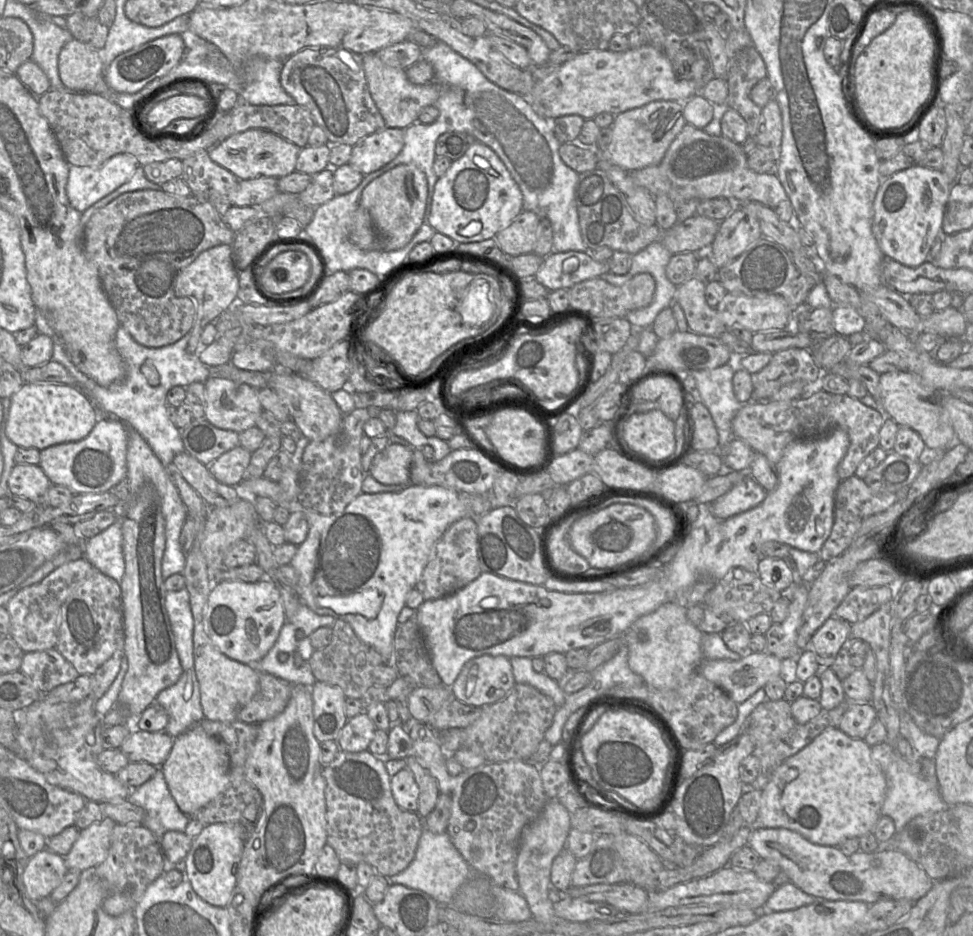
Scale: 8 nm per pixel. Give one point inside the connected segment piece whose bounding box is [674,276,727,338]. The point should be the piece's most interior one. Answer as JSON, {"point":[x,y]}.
{"point":[702,319]}

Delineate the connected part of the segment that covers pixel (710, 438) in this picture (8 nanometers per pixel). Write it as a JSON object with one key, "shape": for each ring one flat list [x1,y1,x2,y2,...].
{"shape":[[697,401,690,410,693,422,693,450,718,451,719,435,712,416,706,406]]}

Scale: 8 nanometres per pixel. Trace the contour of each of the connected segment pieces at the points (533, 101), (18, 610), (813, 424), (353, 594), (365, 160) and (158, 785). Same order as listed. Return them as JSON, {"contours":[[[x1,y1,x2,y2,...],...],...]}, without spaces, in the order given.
{"contours":[[[653,45,623,52,591,50,580,52,536,84,526,97,533,110,546,120,578,115,584,120,600,113,618,115,658,100,684,103,698,93,692,80,676,79,669,59]],[[84,557,67,562,53,570,39,583,21,589,9,600,5,606,10,614,8,635,25,653,55,648,58,641,61,606,92,567,93,565]],[[821,390,807,398,745,403,732,420,732,430,735,438,745,441,756,453,777,464,792,441,817,438,836,428,843,429,849,436,847,453,837,467,837,473,843,480,855,475,861,461,879,446,880,429,885,419,880,412,865,406,856,398]],[[265,477,242,480,241,483,236,486,239,487,241,493,246,497,265,496,272,499,277,506,286,508,290,513,302,512,308,522,309,532,304,540,297,549,297,552,290,564,294,567,299,575,299,581,295,587,298,591,301,602,306,604,313,612,319,615,329,615,335,619,341,619,348,622,358,638,365,644,373,647,383,658,384,664,393,665,393,641,396,628,398,626,398,616,404,606,406,606,406,599,411,590,416,588,424,568,428,561,431,559,434,553,434,547,440,538,443,536,447,528,458,521,459,519,467,516,467,510,465,505,465,495,476,495,469,493,457,492,453,489,445,488,442,486,421,486,421,485,408,485,404,490,393,493,393,492,382,492,382,493,360,493,355,499,353,499,346,508,337,513,331,515,322,515,313,510,305,508,297,500,290,500,284,493,283,489,278,482,273,482,266,479]],[[385,127,352,147,349,164,368,175,391,162,404,146,404,129]],[[161,767,151,779,132,789,127,800,145,811,142,825,158,839,170,830,184,832,190,819,177,806]]]}

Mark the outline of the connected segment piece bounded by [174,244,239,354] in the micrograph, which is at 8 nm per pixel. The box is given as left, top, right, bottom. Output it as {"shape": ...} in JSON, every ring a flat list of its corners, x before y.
{"shape":[[228,244,214,246,198,257,178,274,174,286,177,297,190,297,196,303,196,314,187,344,187,353,199,354,199,341,205,326,213,323,223,312,237,303,239,277,232,261,232,247]]}

